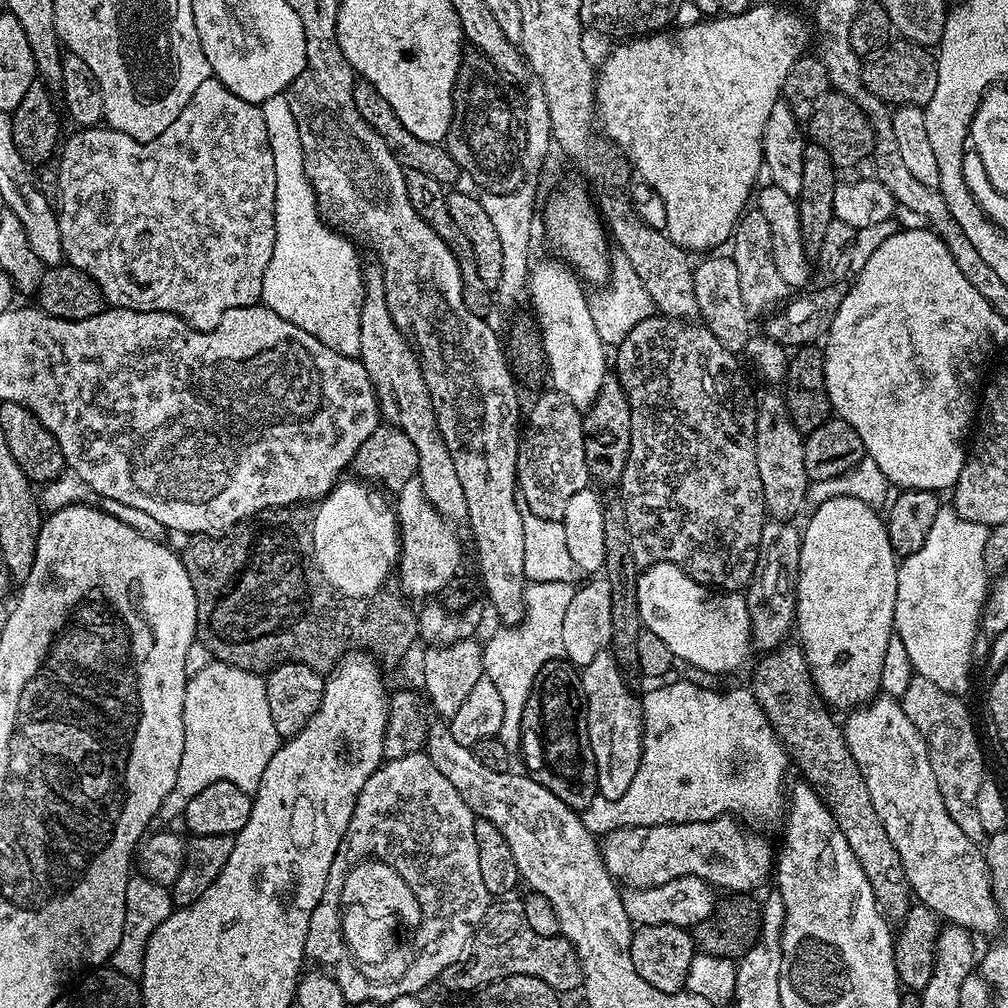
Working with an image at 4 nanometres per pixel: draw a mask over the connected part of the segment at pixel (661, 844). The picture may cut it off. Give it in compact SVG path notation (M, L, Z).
M729 815L706 822L619 828L603 837L604 864L613 880L625 880L629 889L653 888L683 876L697 876L713 889L748 894L767 876L769 879L774 868L774 848L752 832Z

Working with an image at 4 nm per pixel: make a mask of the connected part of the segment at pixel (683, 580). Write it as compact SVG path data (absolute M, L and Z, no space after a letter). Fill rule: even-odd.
M652 564L650 567L643 569L636 578L636 593L638 594L638 610L640 611L640 623L647 631L658 634L666 646L670 646L673 657L677 661L685 660L692 668L697 668L700 672L736 672L748 660L748 655L753 655L754 645L752 642L752 609L748 606L747 595L740 592L726 592L713 590L706 584L700 584L690 574L686 574L684 569L678 564Z

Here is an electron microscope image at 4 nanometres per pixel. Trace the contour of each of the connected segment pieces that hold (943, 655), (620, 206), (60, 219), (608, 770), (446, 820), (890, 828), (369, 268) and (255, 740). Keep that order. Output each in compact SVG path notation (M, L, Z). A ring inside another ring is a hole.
M941 506L930 534L922 542L922 550L903 557L898 564L898 594L894 602L894 630L902 638L909 654L913 673L930 678L934 686L944 692L964 694L974 659L972 647L980 631L980 616L988 600L990 573L984 567L984 551L988 541L989 525L966 522L951 506Z
M608 196L604 201L599 201L599 209L606 219L607 229L617 249L625 252L634 266L635 273L646 286L650 298L656 307L657 313L669 316L675 320L695 321L700 315L698 298L694 298L694 274L692 273L693 261L688 261L689 253L678 247L668 237L667 231L655 232L647 228L638 217L632 213L632 208L624 200L616 196Z
M210 78L194 90L194 98L186 102L182 114L158 134L153 140L135 140L130 134L122 134L107 126L84 126L72 137L63 141L58 152L60 164L56 168L56 221L62 230L62 250L64 260L72 267L82 270L100 287L105 301L111 307L125 308L135 312L169 312L181 316L183 320L200 332L209 332L222 322L226 310L238 310L251 304L261 303L262 278L266 266L270 266L270 254L274 254L274 154L270 150L270 138L266 134L266 118L262 118L260 105L251 104L238 94L230 94L226 86L215 78Z
M605 650L580 672L580 690L586 710L586 734L590 738L590 750L594 750L596 790L607 800L617 800L630 790L634 774L642 762L644 750L644 705L639 695L632 693L624 681L625 673L611 651Z
M423 751L410 754L406 758L384 760L380 767L374 770L374 774L370 774L370 778L366 778L366 786L362 786L362 790L358 794L358 802L354 806L350 826L346 826L346 834L338 846L338 854L334 854L334 862L330 862L330 872L340 872L340 876L344 875L344 872L347 871L347 865L352 865L353 861L360 860L362 854L369 852L374 859L380 860L382 864L387 864L389 868L397 871L409 884L414 898L418 900L418 906L421 907L420 934L422 935L421 955L423 962L419 968L412 968L412 972L408 974L408 982L404 982L404 990L415 990L417 994L420 994L424 992L423 988L427 984L435 985L440 979L442 970L446 970L446 966L458 964L464 959L476 928L484 921L486 893L482 886L482 870L478 870L478 846L474 843L474 822L476 819L477 817L474 815L472 808L462 798L462 794L458 794L458 790L454 790L452 783L442 775L442 770L438 770L438 766L434 766L434 762L430 762L430 758Z
M885 694L877 695L875 700L849 711L847 716L848 721L843 721L842 724L844 741L850 754L854 756L854 762L858 762L858 770L866 782L866 790L870 790L870 802L874 802L874 810L878 813L878 818L882 818L886 838L890 838L890 842L894 842L894 850L898 850L898 858L902 858L902 866L906 866L906 878L912 887L913 897L930 910L934 910L941 921L957 924L960 928L966 928L973 934L998 931L1002 917L992 897L992 883L981 845L977 841L966 838L966 834L962 834L962 830L958 830L954 818L950 818L950 814L946 814L946 802L942 802L942 790L938 790L938 782L934 778L934 766L930 766L930 753L922 734L918 734L918 726L914 726L914 722L910 722L910 718L906 718L906 710L900 705L899 699L893 699Z
M378 262L371 263L365 263L362 268L364 301L362 346L358 359L366 366L366 374L370 374L376 391L376 401L380 404L381 417L391 427L402 430L402 434L406 434L406 438L414 442L414 450L418 450L418 478L422 482L425 498L434 506L434 510L438 510L438 514L449 521L467 521L466 494L462 490L458 470L454 470L454 458L450 458L450 450L446 450L446 442L438 430L438 418L434 414L434 402L422 374L420 358L412 347L411 340L396 325L390 314L390 306L386 304L382 266Z
M211 663L197 672L195 669L188 678L182 762L178 762L174 790L166 794L160 807L161 821L179 821L186 810L186 802L213 782L234 782L238 790L256 793L262 782L262 773L282 743L278 730L274 730L274 718L270 718L264 676L238 666Z

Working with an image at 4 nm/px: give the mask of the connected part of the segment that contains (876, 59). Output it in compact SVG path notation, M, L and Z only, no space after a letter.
M903 38L889 42L882 50L863 57L860 73L864 89L889 106L926 105L930 98L934 98L934 90L938 87L936 56L921 44Z

